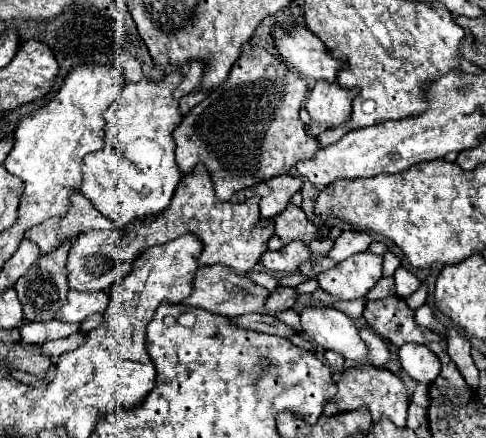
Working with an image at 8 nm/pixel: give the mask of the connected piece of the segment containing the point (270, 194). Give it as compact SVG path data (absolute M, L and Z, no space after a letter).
M275 176L269 178L267 182L261 182L259 186L249 186L247 190L241 190L239 194L235 194L237 202L243 202L251 196L259 196L261 202L261 216L263 218L273 218L275 214L281 214L285 210L285 206L289 204L291 196L303 186L303 180L297 176Z

